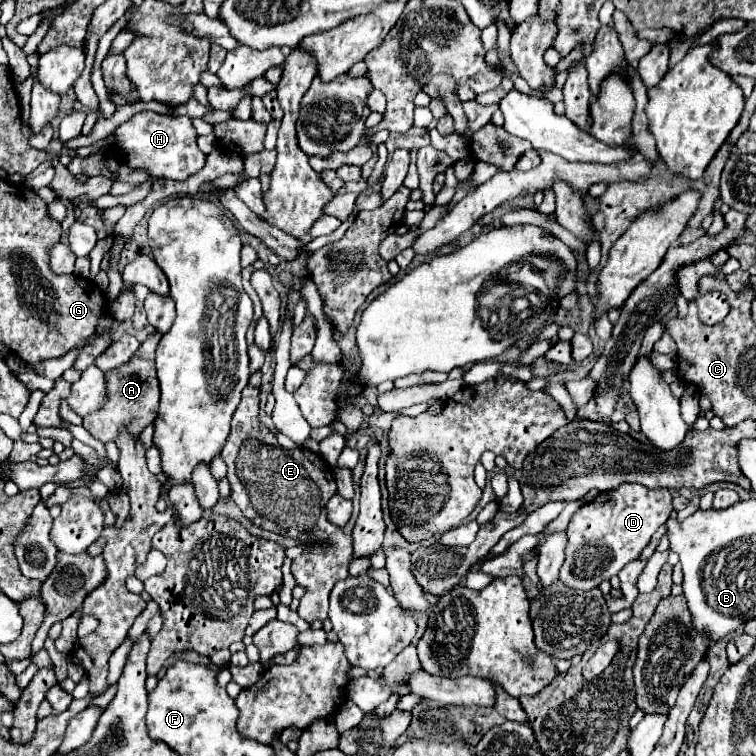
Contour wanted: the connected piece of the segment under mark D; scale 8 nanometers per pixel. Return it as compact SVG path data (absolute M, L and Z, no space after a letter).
M624 483L614 491L600 493L594 501L584 503L570 519L566 529L566 559L560 567L560 581L570 589L590 591L598 587L602 581L610 581L610 577L618 575L630 561L638 559L642 549L650 543L652 535L658 531L660 525L668 521L672 513L672 495L668 489L648 489L640 483Z

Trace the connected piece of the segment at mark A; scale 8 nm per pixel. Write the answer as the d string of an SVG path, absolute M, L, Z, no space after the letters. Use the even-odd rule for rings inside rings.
M154 331L148 335L148 339L140 345L136 355L130 359L128 365L118 367L116 371L108 371L108 403L100 409L96 415L84 417L84 427L100 441L114 441L116 431L128 423L132 427L134 435L140 435L142 429L152 423L158 415L158 401L160 401L160 387L158 387L158 377L156 377L156 365L154 365L154 351L158 347L162 333Z

